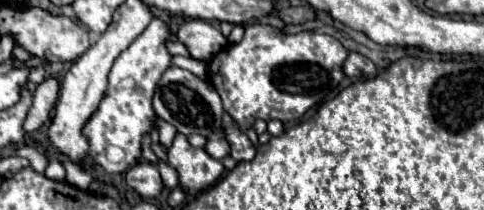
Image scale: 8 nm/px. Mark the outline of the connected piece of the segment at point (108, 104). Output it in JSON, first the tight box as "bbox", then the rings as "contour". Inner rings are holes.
{"bbox":[83,17,173,173],"contour":[[[153,17],[147,29],[115,59],[109,73],[107,95],[99,103],[99,109],[93,113],[93,117],[85,123],[83,133],[89,139],[89,159],[101,165],[107,173],[123,173],[141,157],[141,137],[143,133],[151,131],[151,123],[155,121],[155,111],[151,105],[153,91],[157,87],[161,73],[169,69],[173,59],[165,45],[169,35],[169,25],[163,19]],[[111,145],[123,149],[125,153],[125,157],[117,163],[107,159],[107,147]]]}

